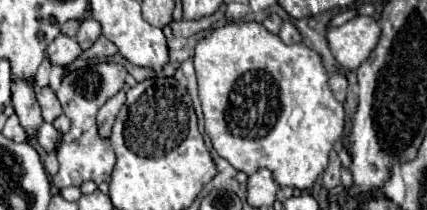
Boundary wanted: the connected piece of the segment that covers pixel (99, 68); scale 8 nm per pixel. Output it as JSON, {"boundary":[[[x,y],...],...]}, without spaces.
{"boundary":[[[98,62],[90,64],[80,70],[72,70],[62,78],[62,86],[58,88],[58,100],[64,108],[64,114],[70,118],[72,126],[70,130],[62,136],[60,146],[58,146],[58,162],[60,170],[52,178],[52,184],[62,190],[66,186],[80,186],[86,180],[92,180],[96,184],[108,182],[110,174],[116,164],[114,150],[108,140],[102,140],[96,128],[96,114],[104,106],[108,98],[112,98],[118,90],[124,88],[126,82],[126,68],[118,62]]]}

